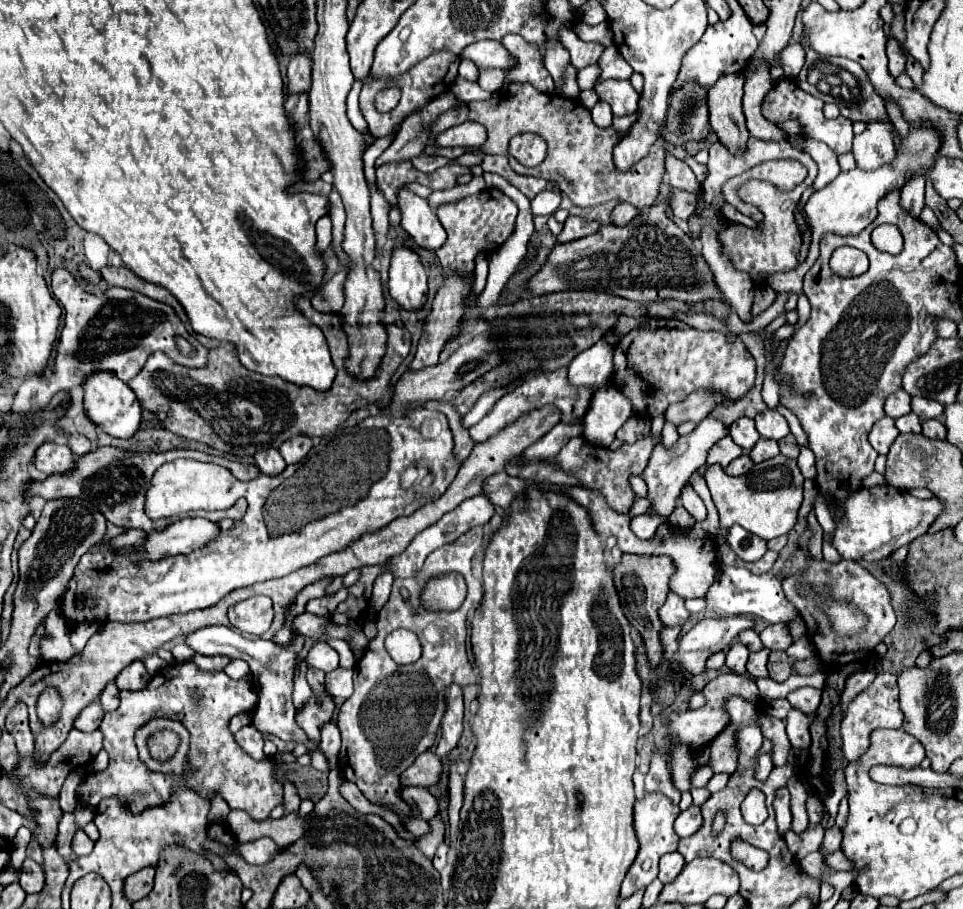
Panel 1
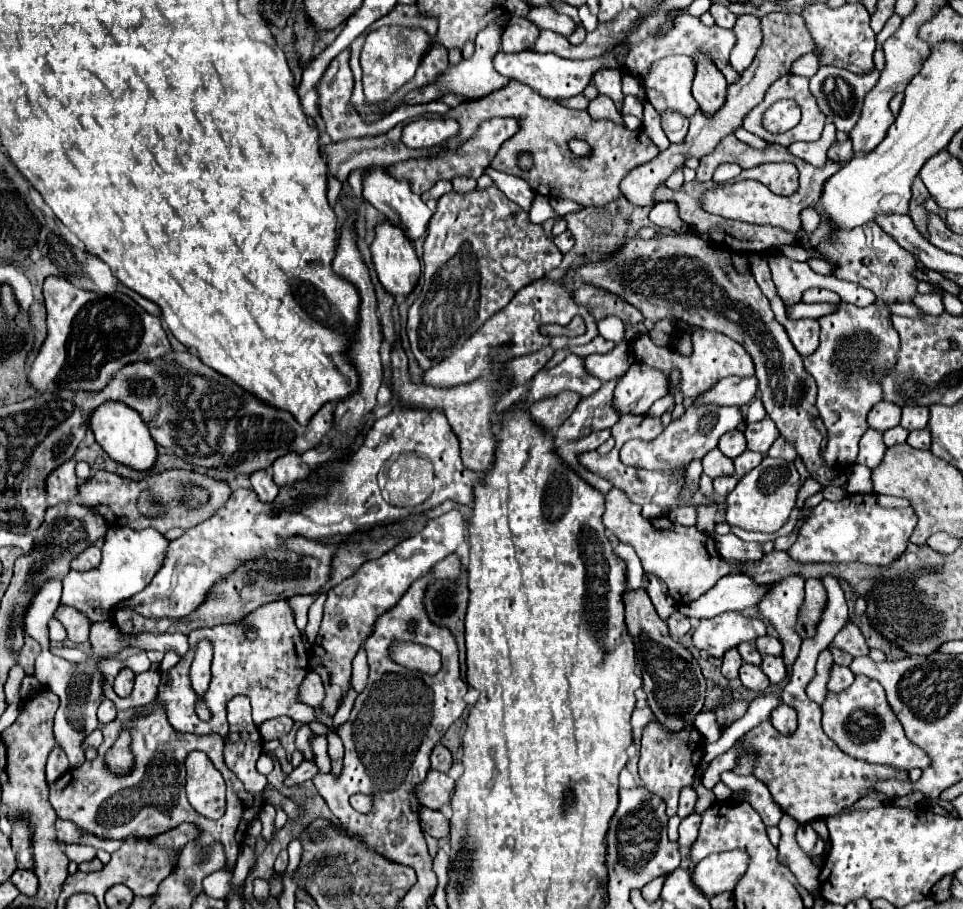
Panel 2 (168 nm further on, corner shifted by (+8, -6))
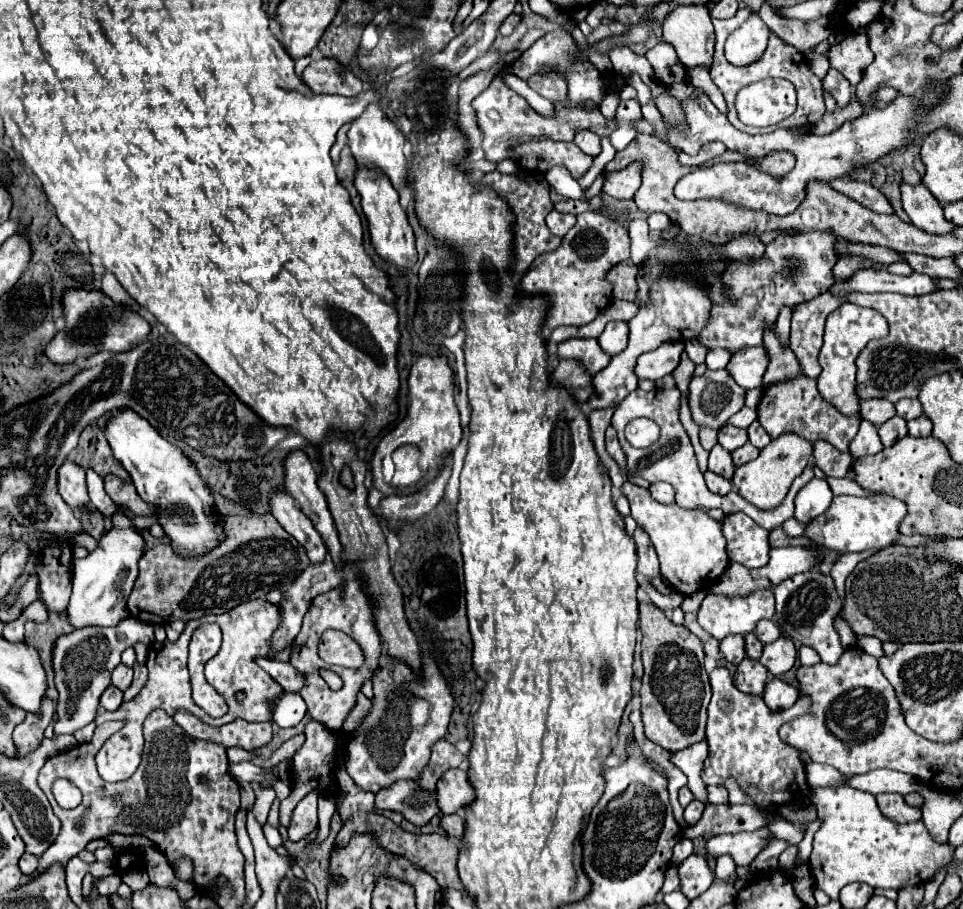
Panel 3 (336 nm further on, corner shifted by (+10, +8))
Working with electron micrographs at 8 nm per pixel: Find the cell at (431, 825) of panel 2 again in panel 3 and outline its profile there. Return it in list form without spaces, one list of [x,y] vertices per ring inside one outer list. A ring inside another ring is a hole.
[[[458,813],[440,815],[440,827],[442,827],[450,837],[462,837],[462,833],[464,833],[464,817],[460,817]]]

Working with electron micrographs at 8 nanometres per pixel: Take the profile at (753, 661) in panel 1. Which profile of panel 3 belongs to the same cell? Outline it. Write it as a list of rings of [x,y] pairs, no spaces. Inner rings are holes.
[[[744,657],[744,661],[738,665],[738,671],[734,675],[734,685],[752,695],[762,695],[764,687],[768,683],[768,671],[760,661],[752,661],[750,657]]]

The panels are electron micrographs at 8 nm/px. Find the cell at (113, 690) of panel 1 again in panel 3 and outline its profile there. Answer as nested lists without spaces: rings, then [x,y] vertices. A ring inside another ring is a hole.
[[[110,685],[100,697],[100,707],[106,711],[116,711],[120,707],[120,703],[122,703],[122,691],[114,685]]]

